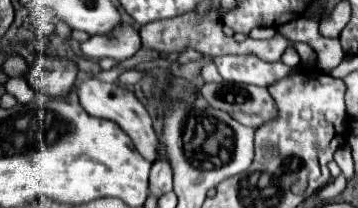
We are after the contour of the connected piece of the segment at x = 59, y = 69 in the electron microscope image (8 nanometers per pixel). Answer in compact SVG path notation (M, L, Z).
M40 56L36 66L28 74L28 84L36 92L58 100L70 94L74 80L76 80L76 66L72 62L46 56Z

